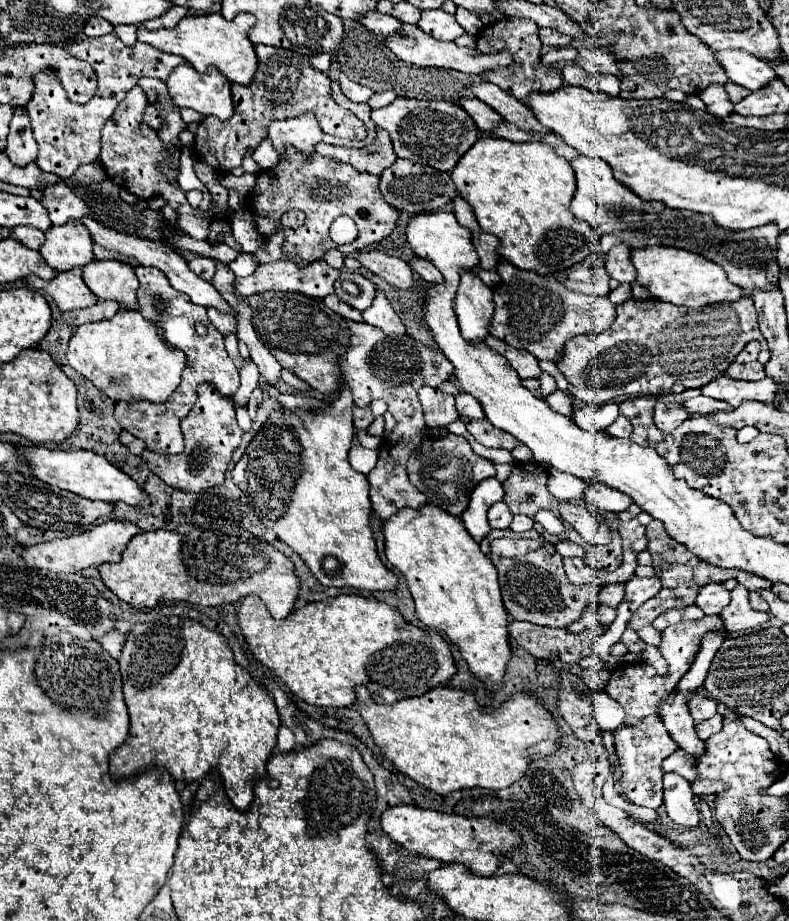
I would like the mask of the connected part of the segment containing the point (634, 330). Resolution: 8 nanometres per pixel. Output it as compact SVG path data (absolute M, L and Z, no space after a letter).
M750 295L738 303L714 303L698 309L678 307L658 299L628 299L616 305L616 319L606 331L572 337L564 347L558 369L570 381L568 393L572 397L584 403L606 403L616 397L656 395L662 389L670 391L674 383L686 389L702 387L718 375L724 375L732 359L752 339L760 342L759 361L766 365L770 351L754 319Z

